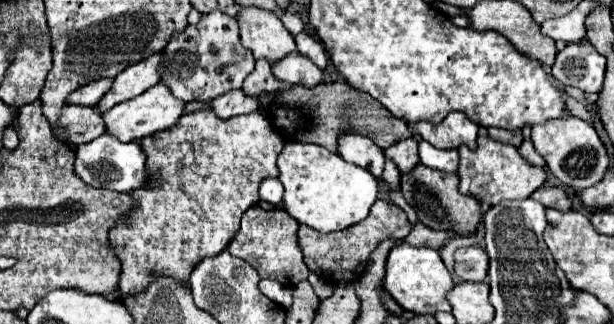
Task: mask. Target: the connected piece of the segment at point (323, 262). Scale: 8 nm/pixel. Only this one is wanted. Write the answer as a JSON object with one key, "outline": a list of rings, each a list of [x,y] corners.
{"outline":[[[376,200],[366,220],[362,220],[360,224],[354,224],[352,228],[346,228],[342,232],[322,234],[322,232],[316,232],[308,226],[300,226],[298,246],[304,254],[304,262],[310,268],[310,272],[318,274],[322,280],[326,280],[326,282],[342,282],[342,280],[356,282],[366,270],[368,254],[372,254],[372,250],[382,240],[386,240],[386,238],[404,240],[410,230],[412,230],[412,224],[408,222],[406,212],[402,208],[388,204],[384,200]]]}

